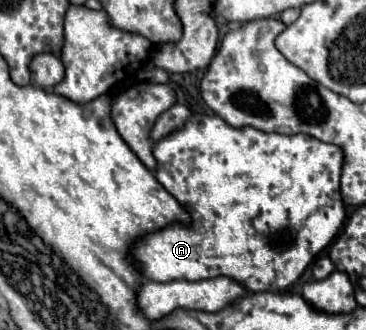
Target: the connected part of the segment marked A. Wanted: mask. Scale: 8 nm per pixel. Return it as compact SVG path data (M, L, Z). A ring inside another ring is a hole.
M192 115L178 131L154 145L158 159L156 179L190 213L190 229L170 225L136 241L132 257L142 265L142 275L152 281L202 281L226 275L246 285L248 291L282 291L290 287L312 259L326 249L344 225L346 211L340 195L344 155L338 145L322 143L310 135L264 133L254 127L230 127L218 115Z

